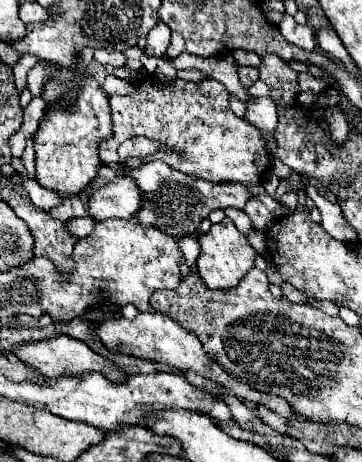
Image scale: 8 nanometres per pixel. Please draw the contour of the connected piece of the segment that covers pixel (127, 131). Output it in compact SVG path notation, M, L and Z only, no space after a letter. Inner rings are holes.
M153 75L137 81L135 91L129 95L113 95L109 99L113 111L113 135L99 143L99 159L105 165L121 164L117 149L123 141L133 137L155 139L161 149L143 160L127 158L124 163L137 167L161 160L167 165L213 183L259 183L271 165L271 157L259 131L247 121L233 115L229 107L229 91L215 79L203 79L197 83L175 79L163 83Z

